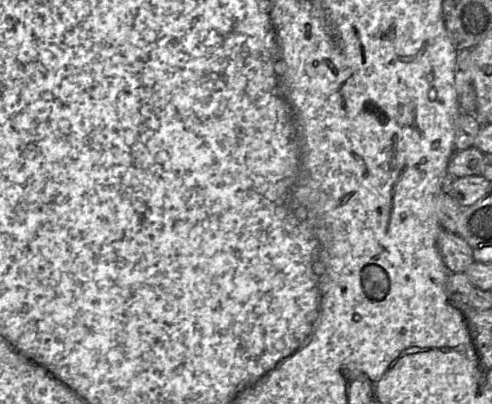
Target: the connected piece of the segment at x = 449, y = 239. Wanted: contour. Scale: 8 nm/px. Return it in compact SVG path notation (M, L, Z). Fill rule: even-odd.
M442 229L438 234L437 247L450 273L464 273L475 261L471 247L458 234Z

